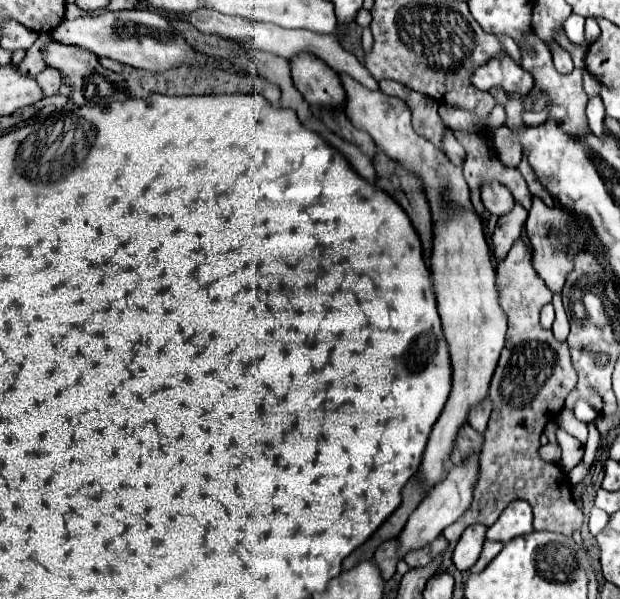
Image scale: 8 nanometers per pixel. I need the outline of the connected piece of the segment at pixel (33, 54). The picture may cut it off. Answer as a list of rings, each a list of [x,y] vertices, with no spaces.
[[[39,35],[39,38],[31,46],[31,49],[27,49],[27,55],[21,61],[21,65],[19,65],[25,75],[35,77],[37,73],[41,73],[47,67],[45,61],[43,61],[43,50],[51,41],[53,41],[51,35]]]

